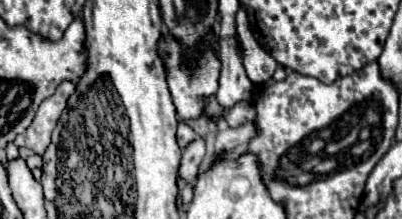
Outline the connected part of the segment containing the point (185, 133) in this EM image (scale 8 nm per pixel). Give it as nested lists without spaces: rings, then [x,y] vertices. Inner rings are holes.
[[[179,123],[179,127],[177,127],[177,145],[179,145],[181,149],[185,149],[193,139],[197,139],[195,131],[193,131],[189,125]]]

